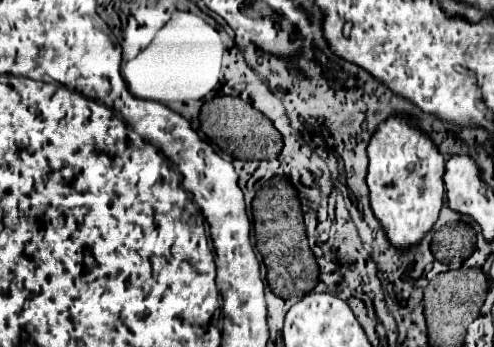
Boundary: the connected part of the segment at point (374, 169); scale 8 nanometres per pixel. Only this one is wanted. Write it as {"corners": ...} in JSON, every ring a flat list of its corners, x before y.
{"corners":[[389,119,389,123,381,123,367,147,367,153,371,209,381,223,387,241,397,251,419,245,421,239,433,229,443,207,445,159,437,155,437,147,429,143,429,137,421,135,421,131,413,131,405,119]]}

